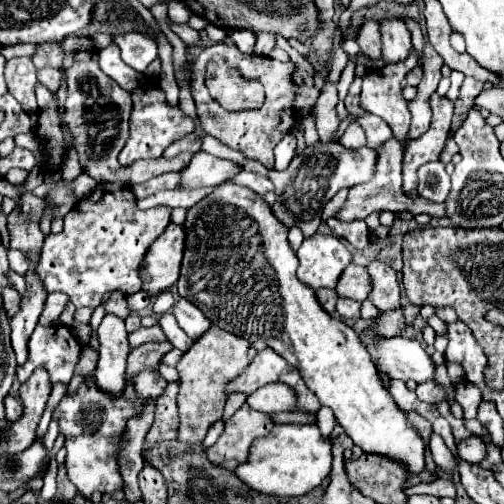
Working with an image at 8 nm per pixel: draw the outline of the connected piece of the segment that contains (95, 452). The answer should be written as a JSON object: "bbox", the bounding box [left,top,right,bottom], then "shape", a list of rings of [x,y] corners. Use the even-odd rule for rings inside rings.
{"bbox":[53,368,163,499],"shape":[[[155,368],[141,370],[139,374],[135,374],[135,378],[131,378],[131,384],[135,388],[135,400],[129,400],[125,394],[109,396],[97,386],[95,376],[87,376],[79,384],[77,392],[65,396],[53,410],[53,420],[57,420],[59,434],[63,434],[65,438],[63,446],[67,450],[67,476],[86,499],[90,499],[93,490],[101,493],[125,490],[125,482],[121,478],[117,462],[125,424],[135,414],[141,414],[149,400],[157,400],[163,394],[153,392],[153,388],[163,390],[163,382],[155,382]]]}

